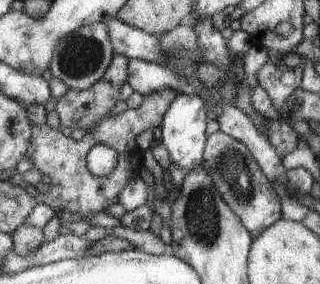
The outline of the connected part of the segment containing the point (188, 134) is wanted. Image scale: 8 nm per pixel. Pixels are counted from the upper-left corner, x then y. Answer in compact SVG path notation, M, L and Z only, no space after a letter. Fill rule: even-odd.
M177 93L167 106L164 118L160 123L161 136L159 143L167 149L170 162L177 163L187 172L197 168L202 163L202 151L206 140L205 125L207 125L206 107L197 94Z

